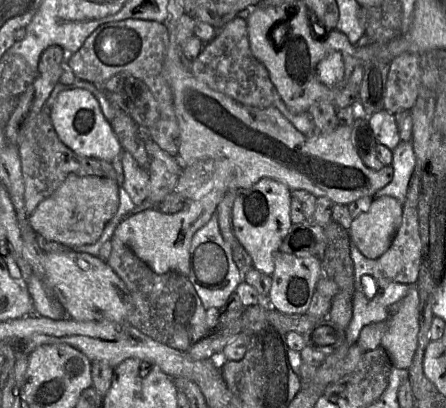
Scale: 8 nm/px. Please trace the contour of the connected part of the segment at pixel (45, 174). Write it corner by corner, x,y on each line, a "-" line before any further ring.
45,105
37,115
25,120
18,136
18,151
24,183
24,208
28,215
42,200
49,197
69,174
117,179
111,162
80,156
61,142
52,125
50,109
45,108

